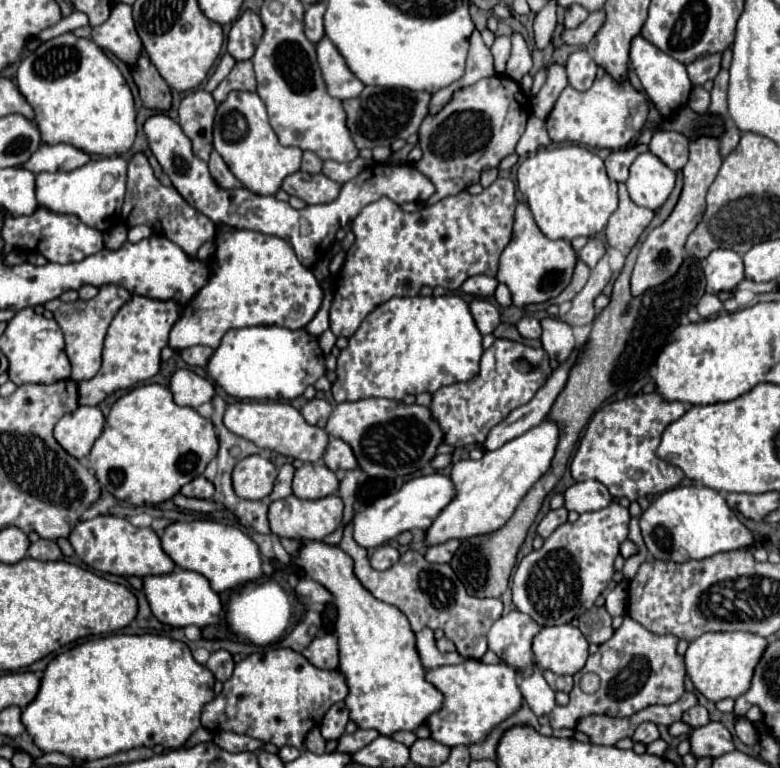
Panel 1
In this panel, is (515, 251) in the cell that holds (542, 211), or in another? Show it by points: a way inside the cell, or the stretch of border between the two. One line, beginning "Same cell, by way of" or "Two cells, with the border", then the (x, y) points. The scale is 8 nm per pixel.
Two cells, with the border (523, 199), (528, 203), (537, 227), (549, 239), (566, 239), (571, 242)

